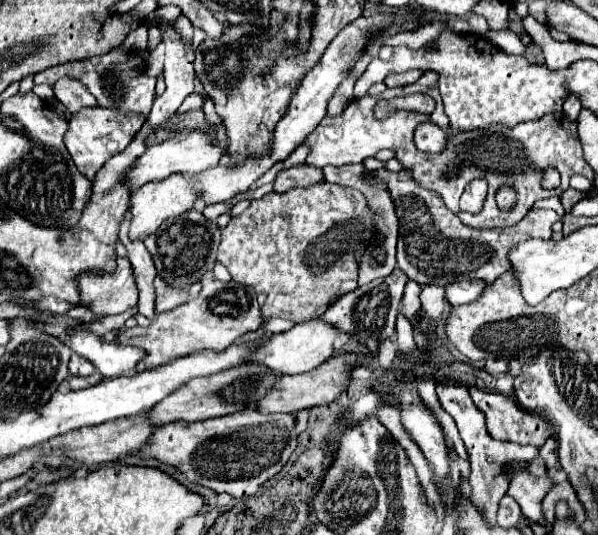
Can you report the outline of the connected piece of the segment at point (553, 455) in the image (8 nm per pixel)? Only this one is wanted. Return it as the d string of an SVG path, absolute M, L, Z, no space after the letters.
M549 439L549 441L539 449L539 457L545 461L547 469L551 469L553 465L559 463L559 459L557 459L557 443L555 443L555 439Z

